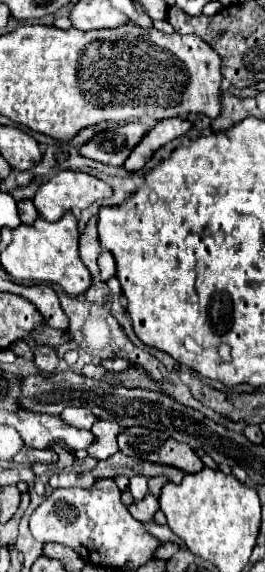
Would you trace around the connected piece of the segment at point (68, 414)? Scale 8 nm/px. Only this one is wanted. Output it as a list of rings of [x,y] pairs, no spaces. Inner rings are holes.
[[[66,408],[62,412],[62,418],[68,422],[68,424],[74,424],[76,428],[86,428],[90,430],[94,422],[98,422],[98,418],[88,410],[88,408]]]

